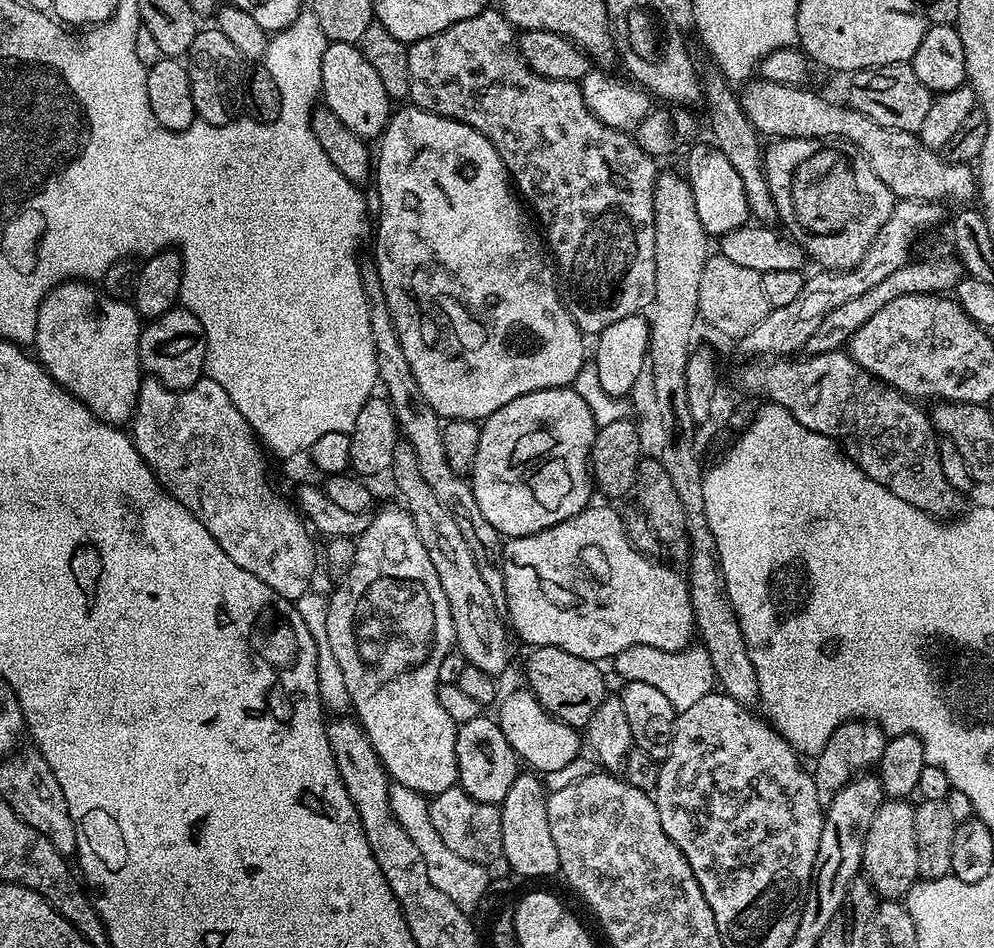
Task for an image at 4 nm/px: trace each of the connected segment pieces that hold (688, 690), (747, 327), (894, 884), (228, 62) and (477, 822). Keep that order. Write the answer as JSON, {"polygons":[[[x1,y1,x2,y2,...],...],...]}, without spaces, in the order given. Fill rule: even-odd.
{"polygons":[[[632,646,613,657,612,666,615,666,625,683,643,682,661,691,679,714,694,706,716,686,713,663,708,652,697,650,693,656,690,653,688,650,670,652,652,646]],[[719,254,709,255,706,266,702,270,702,283,698,285,699,319,704,320,716,332,724,336,742,338,766,318,769,306,766,293,762,287,761,272,749,270,746,266,738,266,730,262,730,258]],[[885,799,878,814,870,822,870,830,864,843,863,879,870,881,877,897,900,900,907,897,912,885,917,883,918,846,914,838,915,807,908,800]],[[208,26,205,32,204,29,197,31,186,57,186,67,197,117,213,124,215,128,229,123,233,115,232,103,235,100,237,103,238,93,246,84,246,61,242,54,234,50,234,45,226,39,226,34,222,34,215,26]],[[457,786,431,797,428,813,434,830,438,830,438,838,442,838,442,842,446,842,446,846,450,846,450,850,458,854,458,858,488,866,495,856,497,859,501,855,502,822,497,805,478,802]]]}

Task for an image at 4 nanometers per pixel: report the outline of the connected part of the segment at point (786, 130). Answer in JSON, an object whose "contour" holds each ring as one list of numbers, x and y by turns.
{"contour":[[753,78,745,86,744,92,742,90,739,93,739,98,740,105,744,107,746,118,754,125,761,137,772,136,768,138,779,138,781,140,786,138,849,140,868,159,874,174,878,174,878,178,882,178,882,182,886,182,886,186,892,191,893,196,899,199,949,202,948,200,968,200,971,196,973,199,977,195,976,173,968,164,953,164,952,161,944,159,940,152,932,152,928,149,920,141,917,133,878,126,878,122,874,122,874,118,866,118,866,114,862,114,857,108,853,108,844,102,835,104,834,101,827,100,826,97,819,96,816,92,811,92,808,86,778,84,769,80]]}

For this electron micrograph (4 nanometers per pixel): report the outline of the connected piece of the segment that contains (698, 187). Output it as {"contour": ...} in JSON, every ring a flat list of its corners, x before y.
{"contour":[[693,143,687,149,689,152,686,179,688,185,692,187,694,206,698,206,698,218,704,231,709,237,719,238,749,223,746,186,742,186,742,178,738,178,734,166,730,166,730,161,726,159,726,154,722,154,722,150,718,150,711,143,700,143]]}

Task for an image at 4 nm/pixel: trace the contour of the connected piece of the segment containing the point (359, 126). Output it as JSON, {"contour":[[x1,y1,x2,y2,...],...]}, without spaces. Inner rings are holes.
{"contour":[[329,43,326,54,322,54,322,86,319,91,324,95,326,107,334,110,354,134,365,138,383,136,385,126,392,119,394,104,388,99,374,66,366,62,357,45]]}

